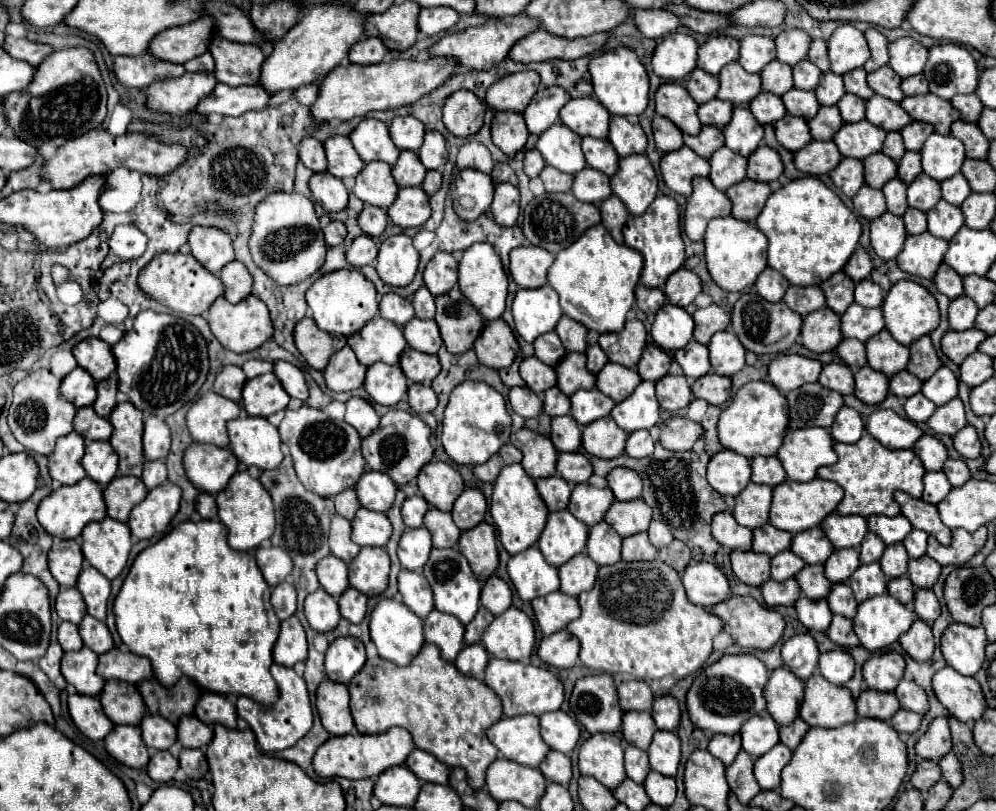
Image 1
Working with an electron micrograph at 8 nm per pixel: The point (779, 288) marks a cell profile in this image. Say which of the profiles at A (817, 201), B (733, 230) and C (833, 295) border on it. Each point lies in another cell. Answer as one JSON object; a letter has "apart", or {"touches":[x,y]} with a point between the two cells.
{"A":{"touches":[780,273]},"B":{"touches":[757,277]},"C":"apart"}

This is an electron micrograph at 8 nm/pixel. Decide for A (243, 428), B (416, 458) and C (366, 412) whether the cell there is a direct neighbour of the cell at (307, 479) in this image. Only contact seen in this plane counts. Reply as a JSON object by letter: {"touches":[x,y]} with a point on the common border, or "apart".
{"A":{"touches":[280,437]},"B":{"touches":[363,454]},"C":{"touches":[353,427]}}

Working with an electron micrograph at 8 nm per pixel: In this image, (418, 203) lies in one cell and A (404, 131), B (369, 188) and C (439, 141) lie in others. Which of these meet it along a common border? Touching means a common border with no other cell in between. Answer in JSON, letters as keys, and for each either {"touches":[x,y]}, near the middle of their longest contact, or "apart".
{"A":"apart","B":{"touches":[395,198]},"C":"apart"}

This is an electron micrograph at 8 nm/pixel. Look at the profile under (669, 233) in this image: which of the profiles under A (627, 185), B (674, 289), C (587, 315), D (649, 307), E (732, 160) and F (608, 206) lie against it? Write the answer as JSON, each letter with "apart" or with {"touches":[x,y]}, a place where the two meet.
{"A":{"touches":[647,208]},"B":{"touches":[670,275]},"C":{"touches":[642,258]},"D":{"touches":[649,287]},"E":"apart","F":{"touches":[622,230]}}

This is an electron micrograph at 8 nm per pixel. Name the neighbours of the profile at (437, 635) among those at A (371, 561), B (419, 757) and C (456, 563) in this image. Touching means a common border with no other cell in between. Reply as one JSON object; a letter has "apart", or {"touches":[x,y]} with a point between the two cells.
{"A":"apart","B":"apart","C":{"touches":[451,615]}}

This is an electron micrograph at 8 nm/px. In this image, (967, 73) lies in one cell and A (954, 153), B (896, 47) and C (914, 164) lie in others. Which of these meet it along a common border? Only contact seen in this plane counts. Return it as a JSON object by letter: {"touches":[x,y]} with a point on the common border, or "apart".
{"A":"apart","B":{"touches":[926,61]},"C":"apart"}

